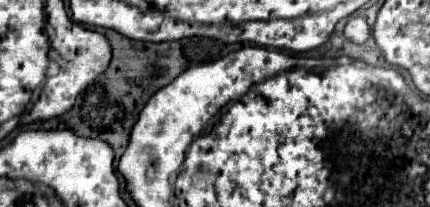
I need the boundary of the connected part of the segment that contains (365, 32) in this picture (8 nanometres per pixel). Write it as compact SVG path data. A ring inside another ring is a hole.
M356 16L356 18L348 20L348 24L344 28L344 36L348 40L356 42L356 44L364 44L368 40L368 36L370 36L370 28L368 28L368 24L366 24L364 18Z

